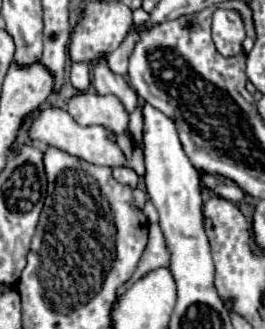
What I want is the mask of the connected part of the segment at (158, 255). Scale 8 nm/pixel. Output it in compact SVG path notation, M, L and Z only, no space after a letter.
M153 223L153 225L149 225L149 243L147 243L147 249L141 257L141 263L137 265L137 271L135 271L133 279L125 282L117 290L114 305L117 304L118 297L123 295L137 279L141 279L145 273L149 273L153 269L159 269L159 267L169 267L169 251L165 247L165 237L161 235L161 227L157 223Z

